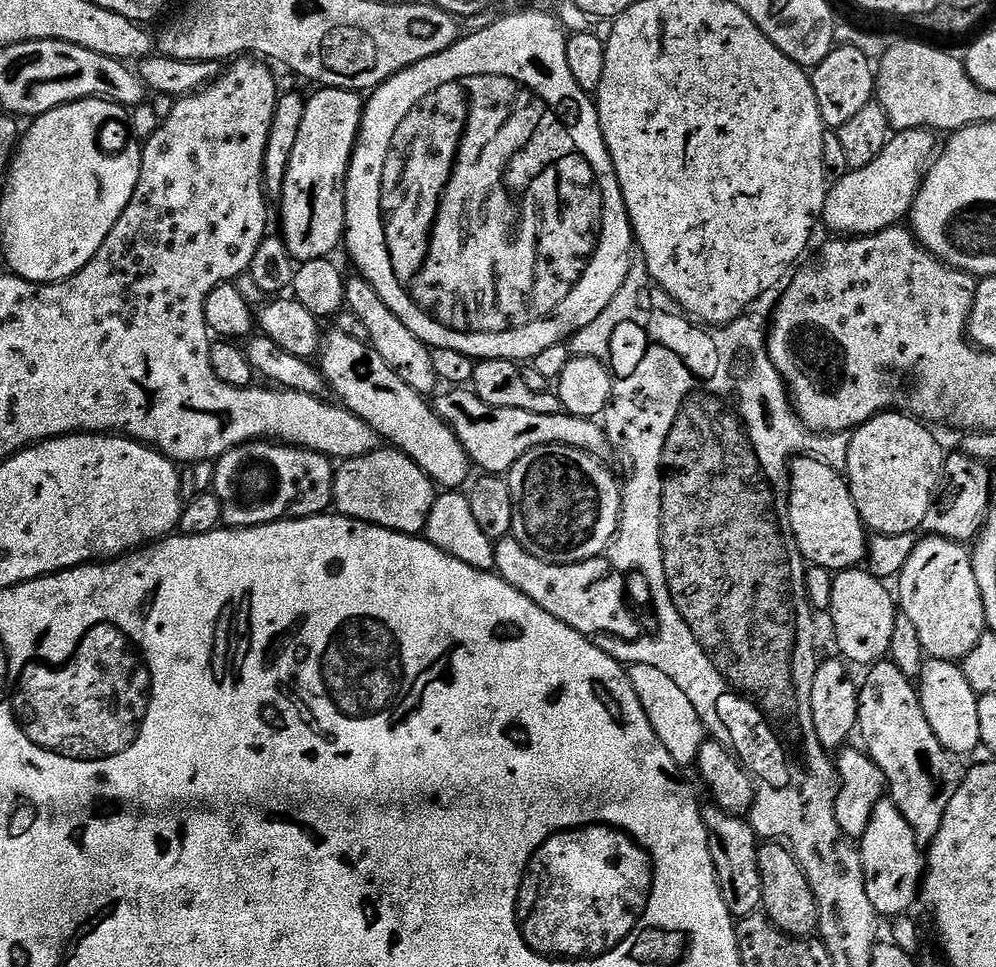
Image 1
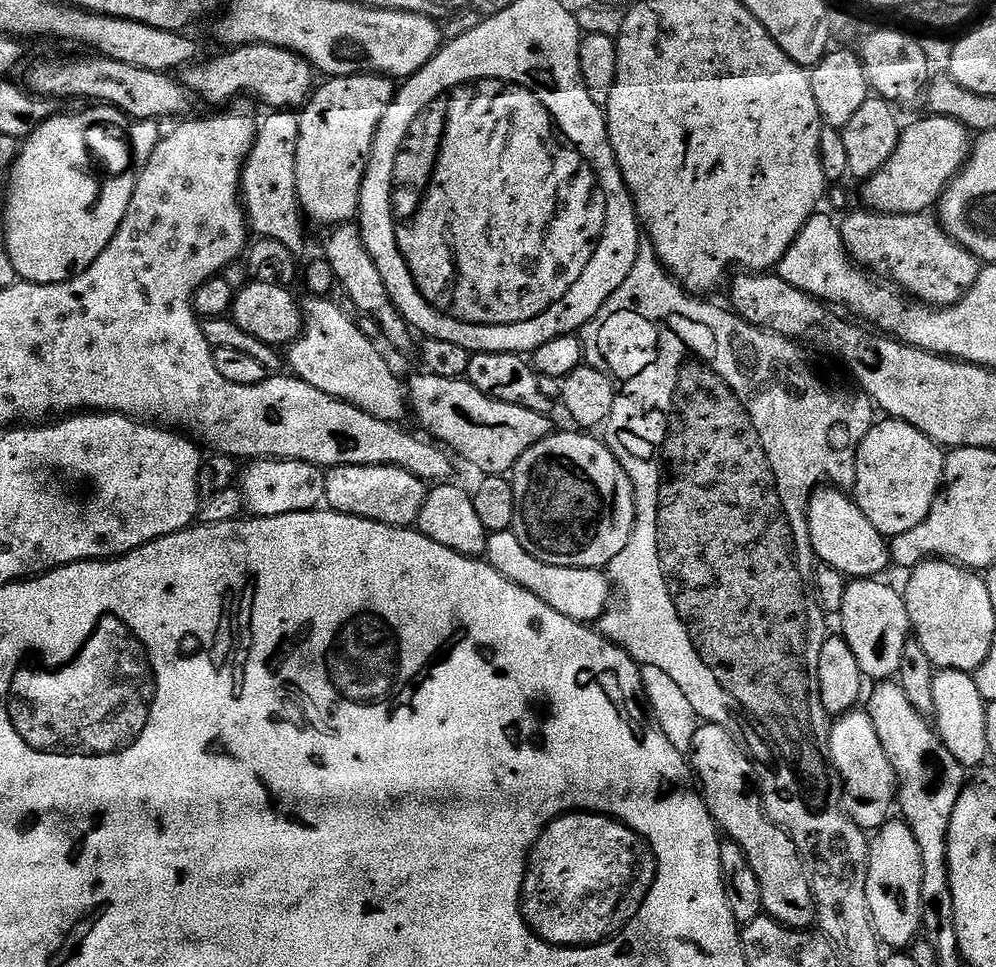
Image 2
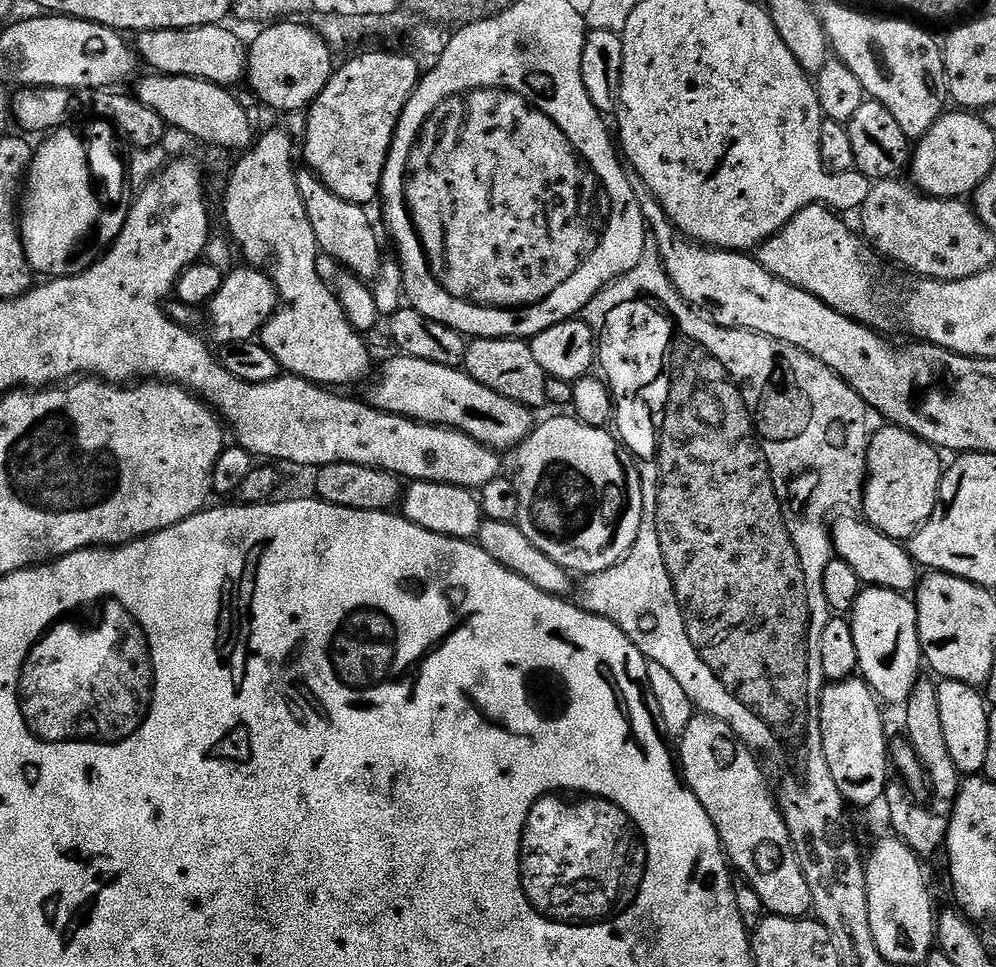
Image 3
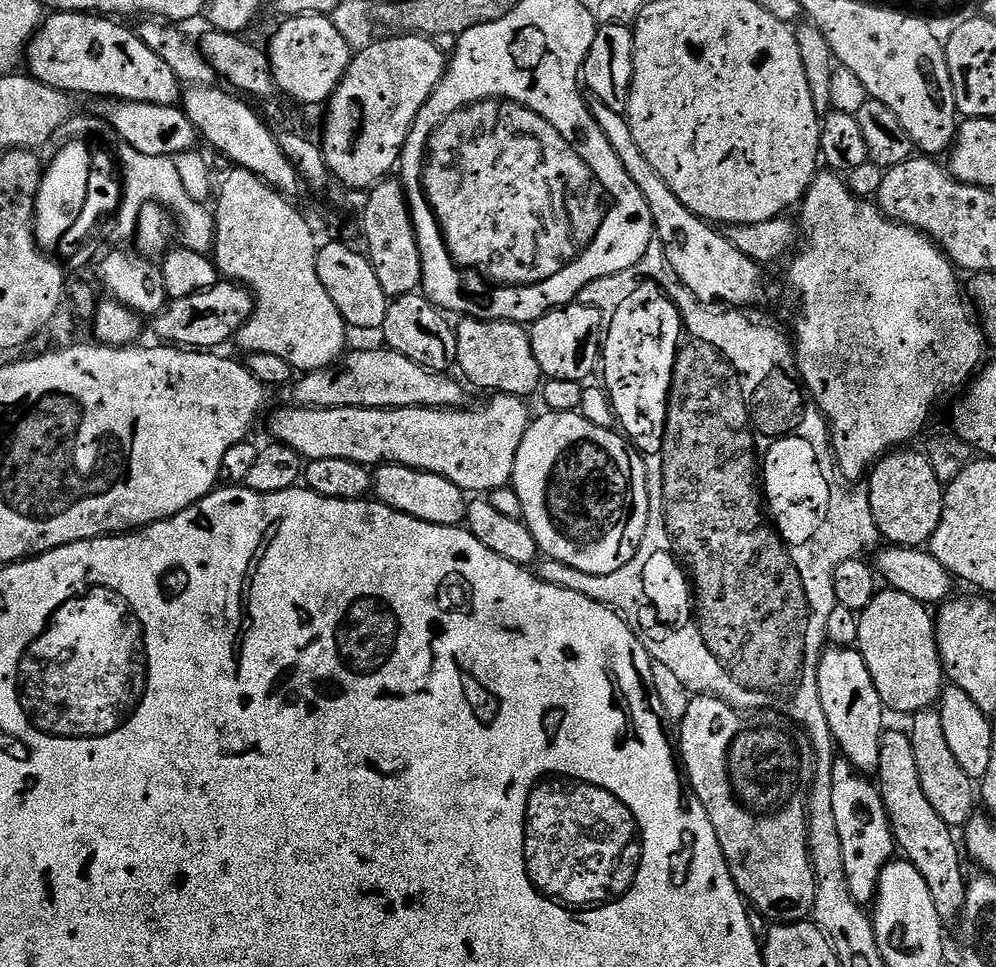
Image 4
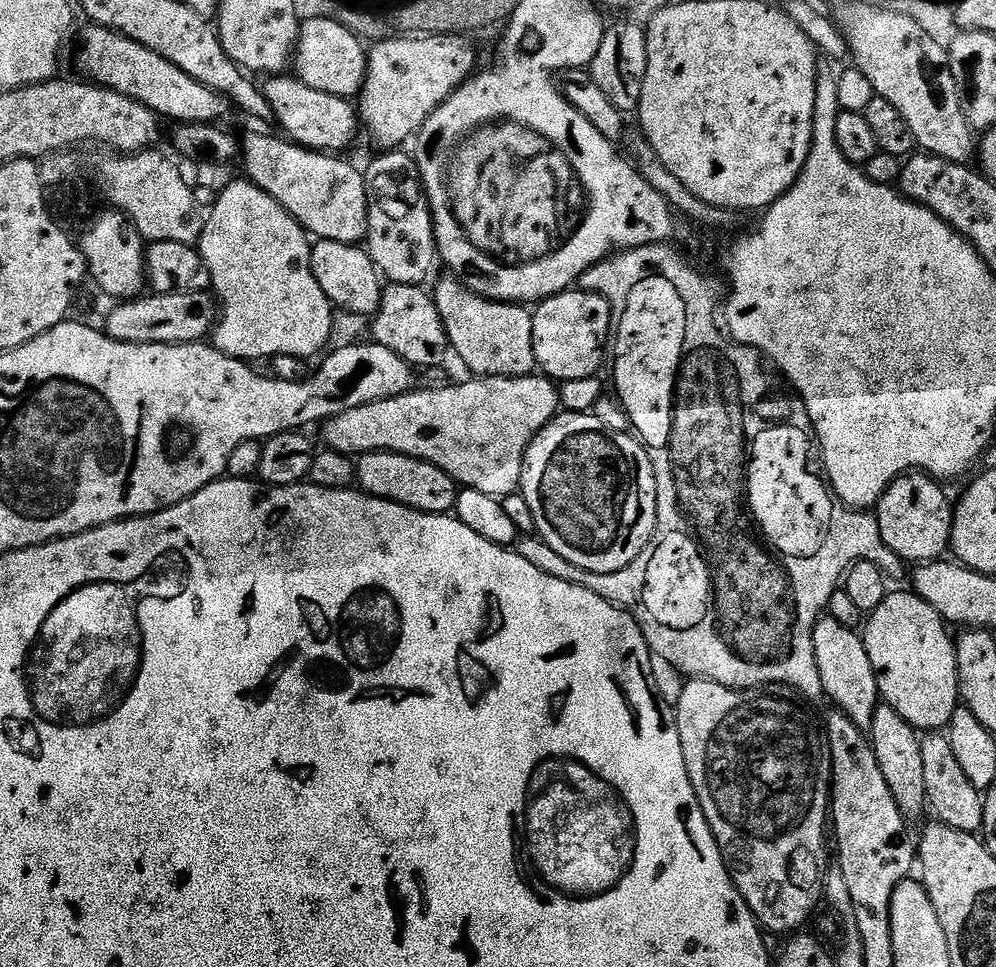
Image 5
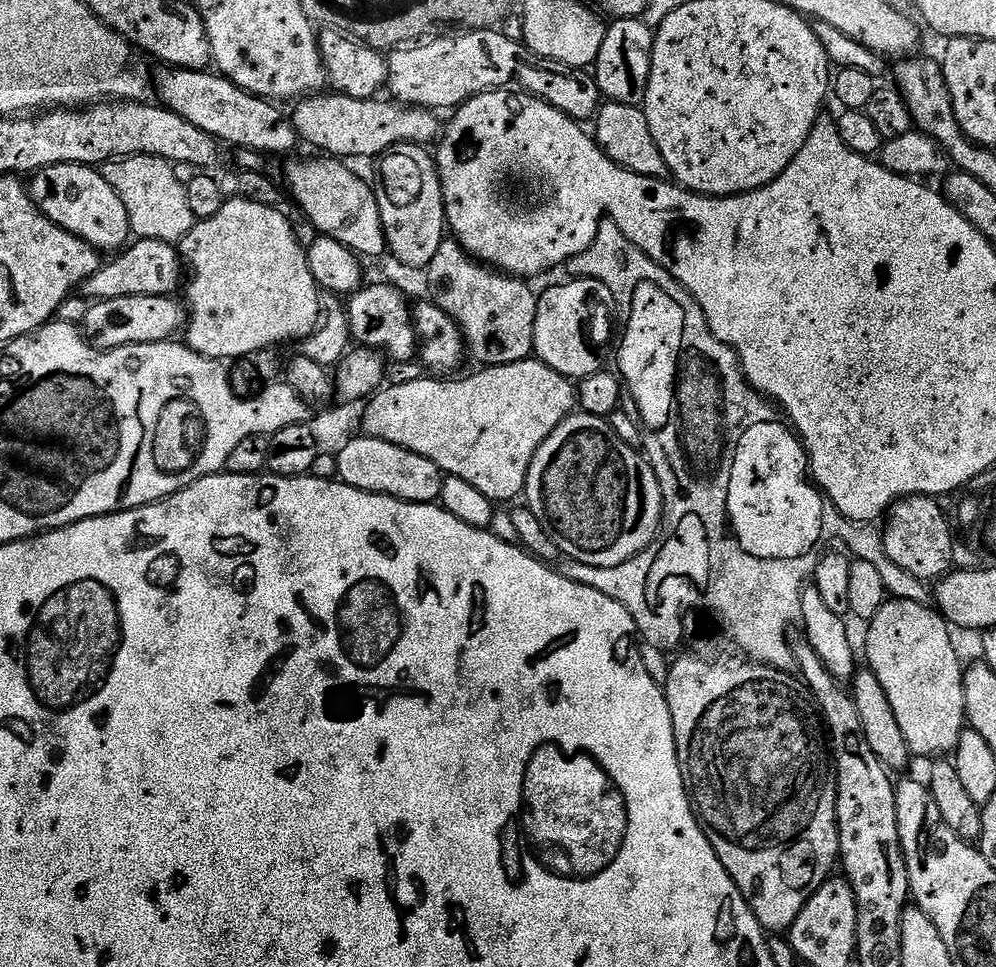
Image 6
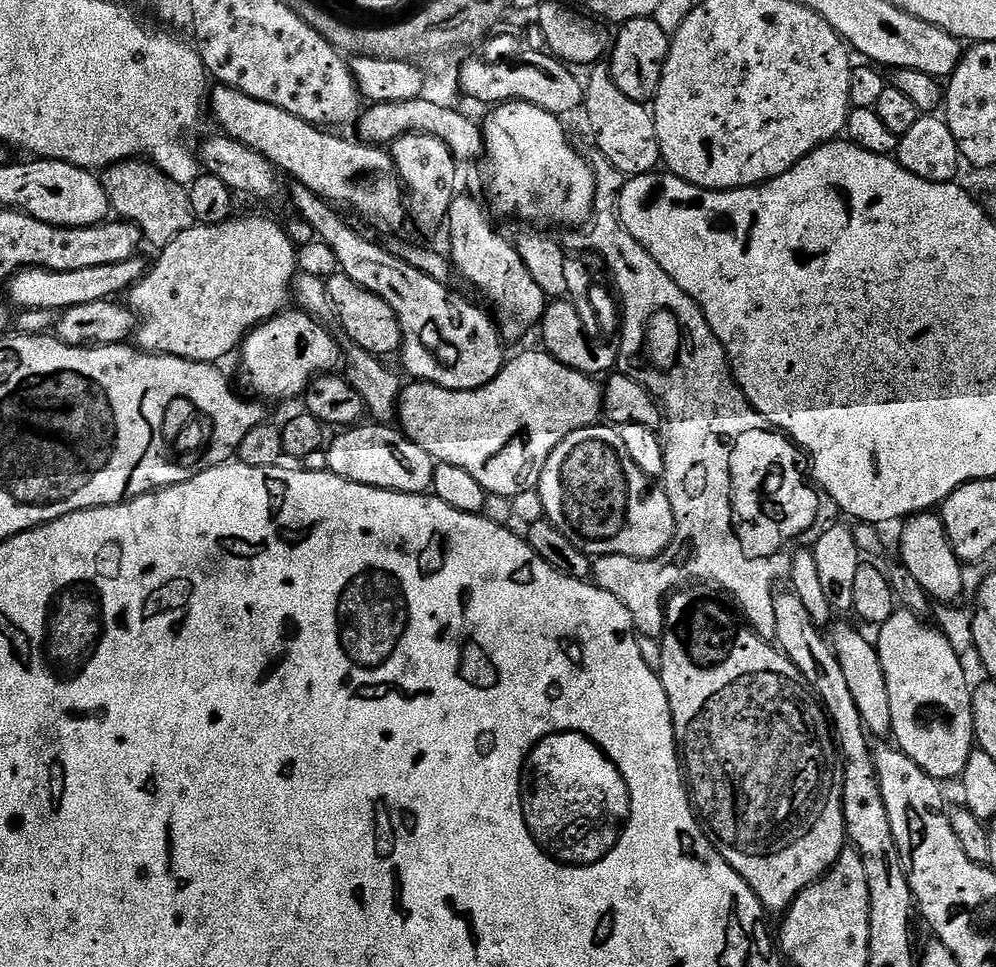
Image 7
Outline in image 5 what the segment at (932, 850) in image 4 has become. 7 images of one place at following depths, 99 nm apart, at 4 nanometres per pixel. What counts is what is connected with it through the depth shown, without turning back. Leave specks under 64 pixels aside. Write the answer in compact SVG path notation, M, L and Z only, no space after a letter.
M889 704L876 705L876 713L872 719L870 729L872 741L872 753L878 758L878 767L882 770L882 778L886 778L886 786L890 788L890 794L894 796L898 810L905 818L916 816L920 811L925 811L928 795L926 794L926 782L922 778L922 746L921 737L917 729L898 714Z

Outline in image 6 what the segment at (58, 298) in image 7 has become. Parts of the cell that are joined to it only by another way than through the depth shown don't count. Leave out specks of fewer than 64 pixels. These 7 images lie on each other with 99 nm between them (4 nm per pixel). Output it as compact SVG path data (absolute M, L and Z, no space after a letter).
M154 238L133 239L127 248L100 268L84 285L82 292L93 301L109 300L119 296L170 296L175 297L180 288L180 279L185 279L186 268L182 263L182 252L176 244L167 244Z

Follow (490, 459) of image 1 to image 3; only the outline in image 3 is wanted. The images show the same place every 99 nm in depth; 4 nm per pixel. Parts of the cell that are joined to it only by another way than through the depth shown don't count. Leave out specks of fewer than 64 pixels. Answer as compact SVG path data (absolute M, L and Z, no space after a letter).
M396 354L378 372L379 368L375 373L376 381L368 388L366 402L379 412L405 416L439 428L453 428L493 450L519 449L533 430L533 409L502 398L502 394L494 394L494 390L486 390L482 382L474 382L474 378L460 368L438 366L438 362Z

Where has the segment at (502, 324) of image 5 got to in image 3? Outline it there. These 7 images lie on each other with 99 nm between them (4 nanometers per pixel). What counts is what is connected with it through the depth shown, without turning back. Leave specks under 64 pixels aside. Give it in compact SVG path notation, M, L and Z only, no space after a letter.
M511 336L501 340L473 339L468 344L462 368L470 378L474 378L474 382L482 382L486 390L494 390L494 394L502 394L502 398L510 398L533 410L539 410L549 403L546 394L546 382L549 377L542 370L542 366L538 366L532 345L527 339Z

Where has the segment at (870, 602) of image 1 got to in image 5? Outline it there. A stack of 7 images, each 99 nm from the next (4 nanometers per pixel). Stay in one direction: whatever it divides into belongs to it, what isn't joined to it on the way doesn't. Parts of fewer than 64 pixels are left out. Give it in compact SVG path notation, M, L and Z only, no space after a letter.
M889 591L884 601L878 605L876 609L867 617L866 623L862 628L864 637L864 645L866 646L866 654L870 654L870 666L874 666L874 674L878 682L878 690L880 691L880 699L883 703L889 704L894 710L898 710L898 714L902 714L902 718L906 718L906 722L917 730L923 730L925 733L932 734L937 730L947 729L948 723L952 720L952 715L956 713L956 709L961 707L960 699L960 679L958 678L958 668L956 666L956 648L953 637L948 637L950 631L949 625L941 618L937 612L924 600L921 596L916 595L915 591L908 592Z

